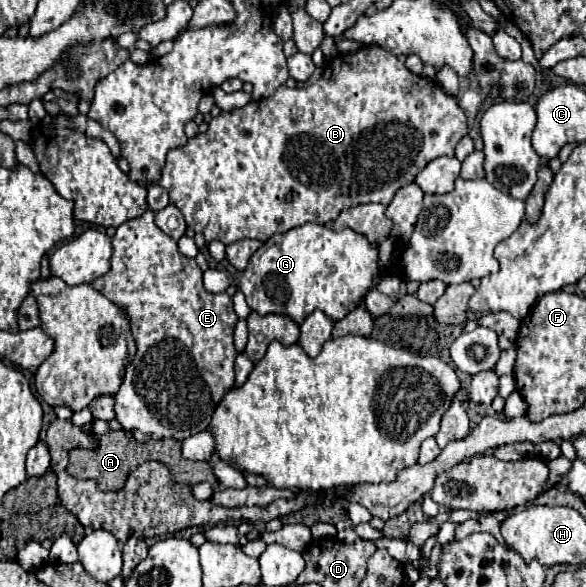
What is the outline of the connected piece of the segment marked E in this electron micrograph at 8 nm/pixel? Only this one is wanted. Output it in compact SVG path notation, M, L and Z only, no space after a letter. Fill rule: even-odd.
M147 210L139 218L123 222L113 236L111 270L91 284L119 310L125 312L131 324L131 334L137 346L135 358L127 364L123 384L115 398L115 420L137 442L175 438L185 440L197 432L207 430L213 408L221 396L233 388L235 374L235 344L233 330L239 316L233 310L233 300L227 292L209 294L203 288L203 272L195 258L187 258L177 250L177 242L161 232L155 224L155 212Z

